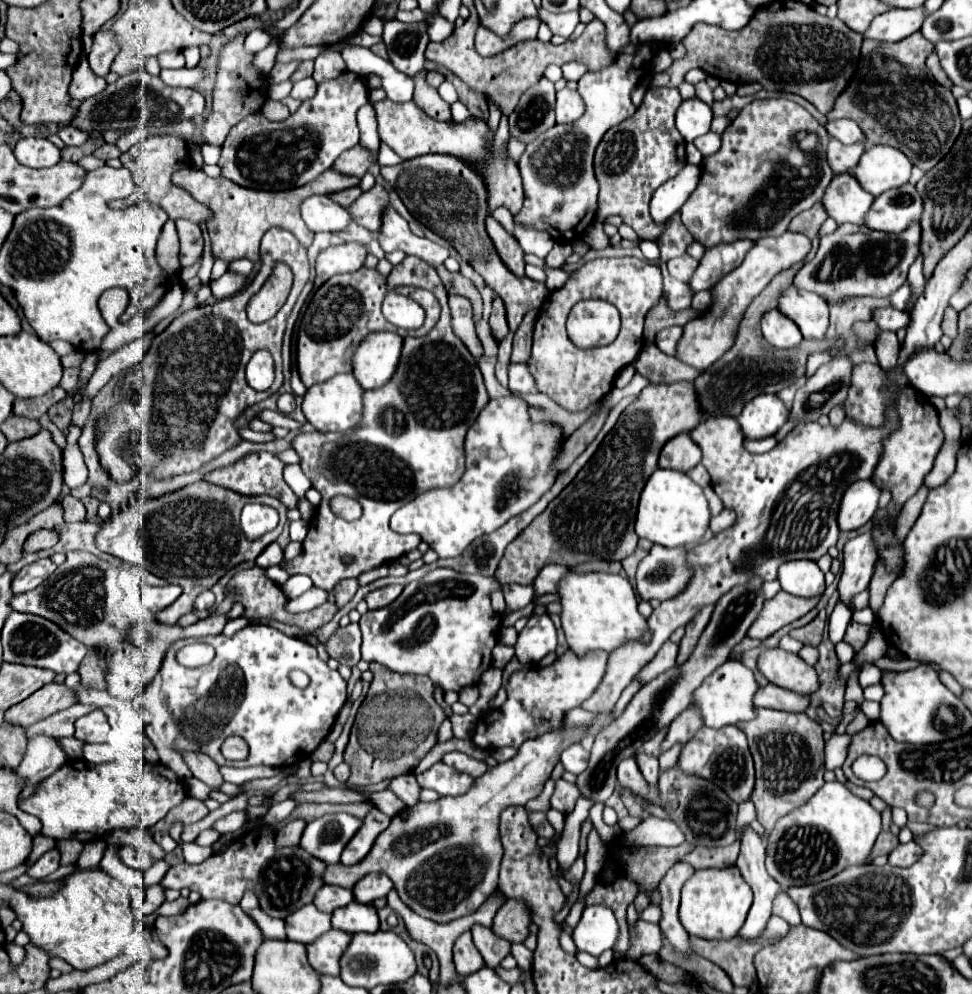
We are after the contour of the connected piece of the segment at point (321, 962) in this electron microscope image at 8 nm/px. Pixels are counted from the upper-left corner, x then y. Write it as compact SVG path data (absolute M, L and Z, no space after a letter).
M329 930L325 936L319 936L313 944L307 946L309 952L309 964L319 974L339 976L341 966L339 960L345 952L345 948L351 944L351 934L341 930Z

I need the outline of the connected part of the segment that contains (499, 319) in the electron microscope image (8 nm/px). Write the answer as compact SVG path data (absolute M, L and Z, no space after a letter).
M493 296L493 312L491 312L489 324L491 324L491 330L493 330L497 340L501 340L509 332L509 326L507 326L507 320L505 320L505 306L499 300L499 296Z

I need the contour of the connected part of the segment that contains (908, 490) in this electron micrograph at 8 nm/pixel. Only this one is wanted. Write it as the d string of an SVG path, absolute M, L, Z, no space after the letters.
M905 388L899 394L897 408L899 408L899 416L901 416L901 428L897 432L893 432L893 436L883 440L885 442L883 454L881 454L881 460L879 460L877 470L873 472L871 480L879 488L889 488L893 494L893 500L903 504L923 486L923 478L931 472L933 460L943 444L945 434L939 426L939 412L933 408L929 398L923 396L921 392L917 392L915 388Z

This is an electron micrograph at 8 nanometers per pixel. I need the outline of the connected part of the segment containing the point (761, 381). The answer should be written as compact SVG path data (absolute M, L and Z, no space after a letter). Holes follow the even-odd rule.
M797 262L791 268L779 272L769 286L757 294L753 298L753 302L749 304L749 308L745 310L739 326L737 326L737 338L735 344L713 364L709 366L705 372L701 372L693 386L695 386L695 394L701 406L701 412L705 418L717 418L721 416L721 394L723 394L723 416L739 416L743 406L753 400L759 394L777 394L783 388L795 384L803 374L805 374L805 362L807 356L815 350L829 350L835 340L803 340L797 348L793 350L779 350L773 348L765 342L763 334L761 334L761 316L765 310L771 310L777 306L777 298L781 296L781 292L785 292L787 286L791 286L795 272L803 266L805 262ZM729 382L729 388L727 388ZM727 402L729 402L729 412L727 412Z

